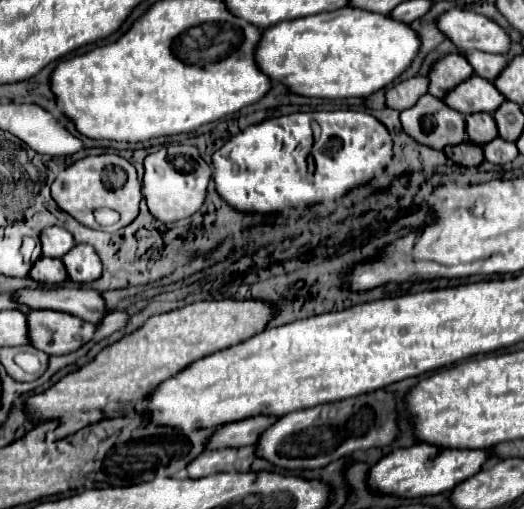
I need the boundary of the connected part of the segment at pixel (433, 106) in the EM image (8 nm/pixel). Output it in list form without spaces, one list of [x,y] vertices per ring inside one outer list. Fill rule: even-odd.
[[[429,94],[421,96],[415,108],[401,112],[401,124],[413,140],[437,150],[465,140],[465,118]],[[449,122],[455,124],[455,130],[447,128]]]

